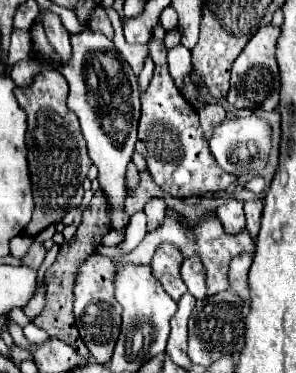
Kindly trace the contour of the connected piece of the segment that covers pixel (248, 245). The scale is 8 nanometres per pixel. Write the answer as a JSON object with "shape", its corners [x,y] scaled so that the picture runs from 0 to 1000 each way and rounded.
{"shape":[[[689,568],[662,595],[635,590],[635,595],[642,595],[642,611],[622,606],[622,601],[608,595],[608,584],[615,584],[615,579],[568,579],[568,584],[554,590],[554,601],[547,601],[534,617],[500,622],[493,638],[486,638],[446,676],[392,692],[392,697],[385,697],[385,713],[405,718],[405,713],[426,713],[426,708],[459,708],[459,713],[507,708],[507,692],[514,692],[520,670],[527,670],[541,654],[568,649],[568,654],[595,660],[622,692],[649,692],[649,686],[662,686],[662,681],[676,686],[676,697],[682,697],[682,708],[689,708],[689,718],[696,718],[696,777],[703,777],[696,788],[703,788],[703,794],[723,794],[723,788],[764,777],[764,772],[770,772],[770,751],[764,751],[770,708],[777,708],[777,697],[784,697],[791,686],[804,686],[804,681],[858,676],[858,643],[851,643],[851,633],[838,627],[838,617],[818,617],[818,622],[804,622],[804,627],[770,627],[770,622],[757,617],[750,595],[730,584],[723,568]]]}

